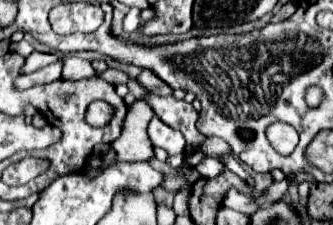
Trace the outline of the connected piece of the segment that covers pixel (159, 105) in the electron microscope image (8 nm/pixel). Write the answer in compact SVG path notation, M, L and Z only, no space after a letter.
M149 94L147 102L153 108L155 116L159 116L171 128L177 128L177 120L179 120L179 130L183 132L183 136L187 140L187 150L193 150L201 144L203 136L195 128L199 114L195 112L195 108L191 104L187 104L185 100L175 100L173 96L161 98L155 94Z

